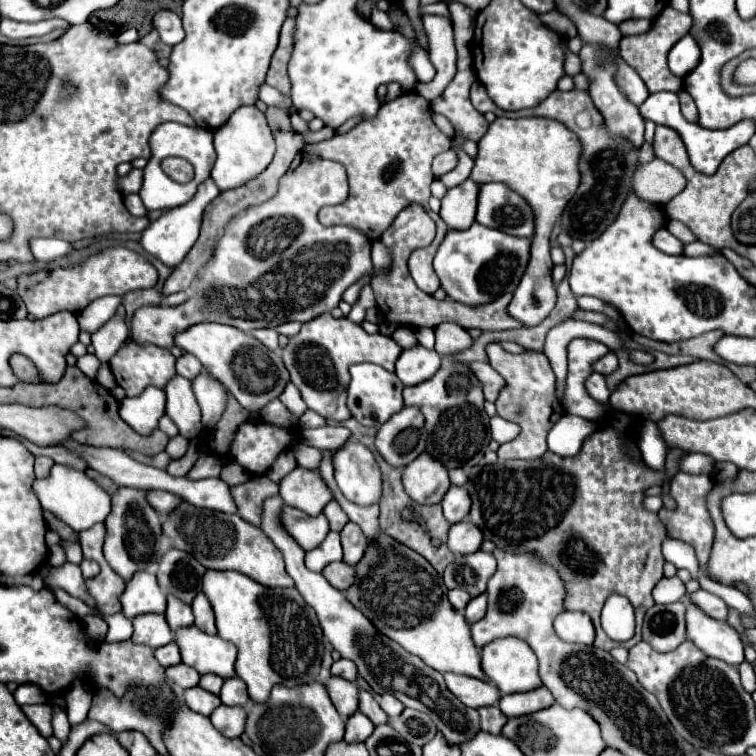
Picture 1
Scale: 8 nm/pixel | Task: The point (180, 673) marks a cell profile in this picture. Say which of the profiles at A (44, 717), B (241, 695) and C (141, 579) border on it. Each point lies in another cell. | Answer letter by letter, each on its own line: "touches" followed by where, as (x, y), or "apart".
A: apart
B: apart
C: apart

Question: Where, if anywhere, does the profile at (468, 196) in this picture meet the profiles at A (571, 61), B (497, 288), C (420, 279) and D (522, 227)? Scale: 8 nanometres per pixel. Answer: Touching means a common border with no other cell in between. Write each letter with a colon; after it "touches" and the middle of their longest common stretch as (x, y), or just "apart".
A: apart
B: touches (462, 229)
C: touches (443, 221)
D: touches (476, 202)

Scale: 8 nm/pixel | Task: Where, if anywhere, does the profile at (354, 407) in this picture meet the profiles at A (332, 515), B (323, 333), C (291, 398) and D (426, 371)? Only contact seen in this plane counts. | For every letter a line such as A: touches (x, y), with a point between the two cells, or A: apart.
A: apart
B: touches (349, 380)
C: apart
D: touches (398, 379)

